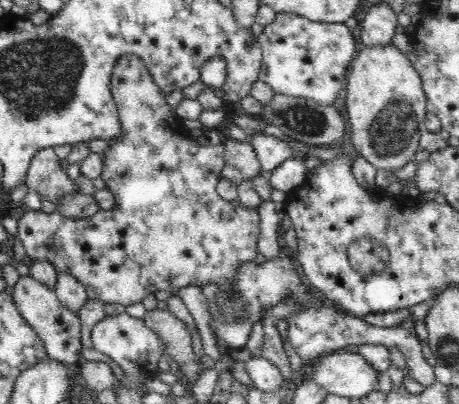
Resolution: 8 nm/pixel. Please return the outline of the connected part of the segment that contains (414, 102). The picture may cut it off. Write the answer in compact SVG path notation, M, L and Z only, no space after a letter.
M378 44L360 50L346 80L351 144L378 171L402 169L419 151L420 137L427 130L425 117L429 111L421 75L394 45Z

